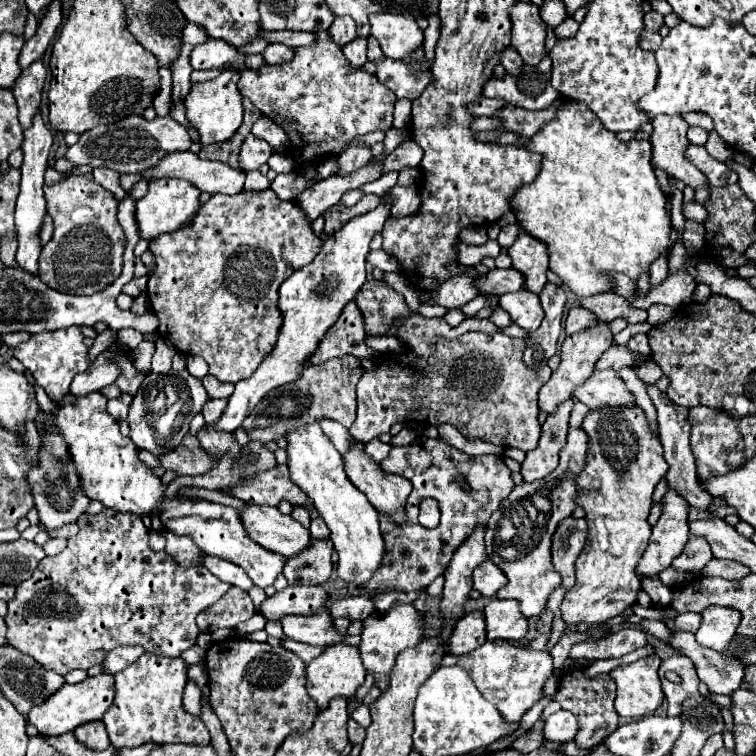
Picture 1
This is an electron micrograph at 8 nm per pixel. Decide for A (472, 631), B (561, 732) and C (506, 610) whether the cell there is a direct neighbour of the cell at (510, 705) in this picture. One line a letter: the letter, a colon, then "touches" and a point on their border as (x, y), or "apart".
A: touches (465, 654)
B: apart
C: touches (502, 639)

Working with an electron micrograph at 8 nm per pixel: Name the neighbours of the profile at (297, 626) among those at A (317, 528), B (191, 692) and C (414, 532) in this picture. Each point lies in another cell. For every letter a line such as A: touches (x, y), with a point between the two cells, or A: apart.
A: apart
B: apart
C: touches (329, 613)

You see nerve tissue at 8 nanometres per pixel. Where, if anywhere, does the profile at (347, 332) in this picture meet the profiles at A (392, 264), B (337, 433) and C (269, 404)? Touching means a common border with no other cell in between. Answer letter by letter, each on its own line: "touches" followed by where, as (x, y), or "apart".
A: apart
B: apart
C: touches (335, 357)

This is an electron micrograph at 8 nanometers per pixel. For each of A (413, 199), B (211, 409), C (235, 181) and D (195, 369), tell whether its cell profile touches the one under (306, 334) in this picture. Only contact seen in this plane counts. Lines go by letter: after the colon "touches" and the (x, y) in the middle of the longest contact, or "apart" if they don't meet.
A: touches (391, 204)
B: touches (222, 413)
C: apart
D: apart

